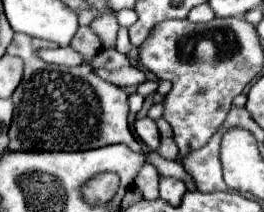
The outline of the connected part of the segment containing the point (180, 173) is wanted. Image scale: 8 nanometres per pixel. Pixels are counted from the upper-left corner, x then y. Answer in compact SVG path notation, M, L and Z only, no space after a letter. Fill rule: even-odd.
M146 152L146 162L154 164L160 174L172 174L174 178L184 180L184 184L186 184L188 190L194 190L194 188L196 188L192 176L186 172L181 163L174 160L166 160L166 158L162 158L158 152Z

